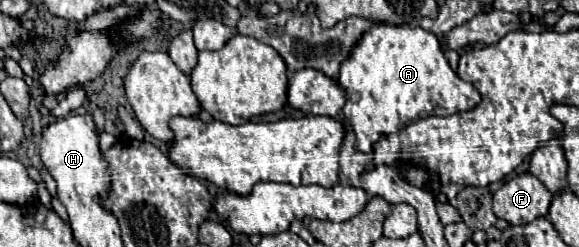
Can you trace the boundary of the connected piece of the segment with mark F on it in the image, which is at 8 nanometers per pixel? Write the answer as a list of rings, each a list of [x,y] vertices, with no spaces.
[[[524,173],[494,193],[494,213],[510,225],[524,225],[532,219],[546,217],[553,197],[532,173]]]

